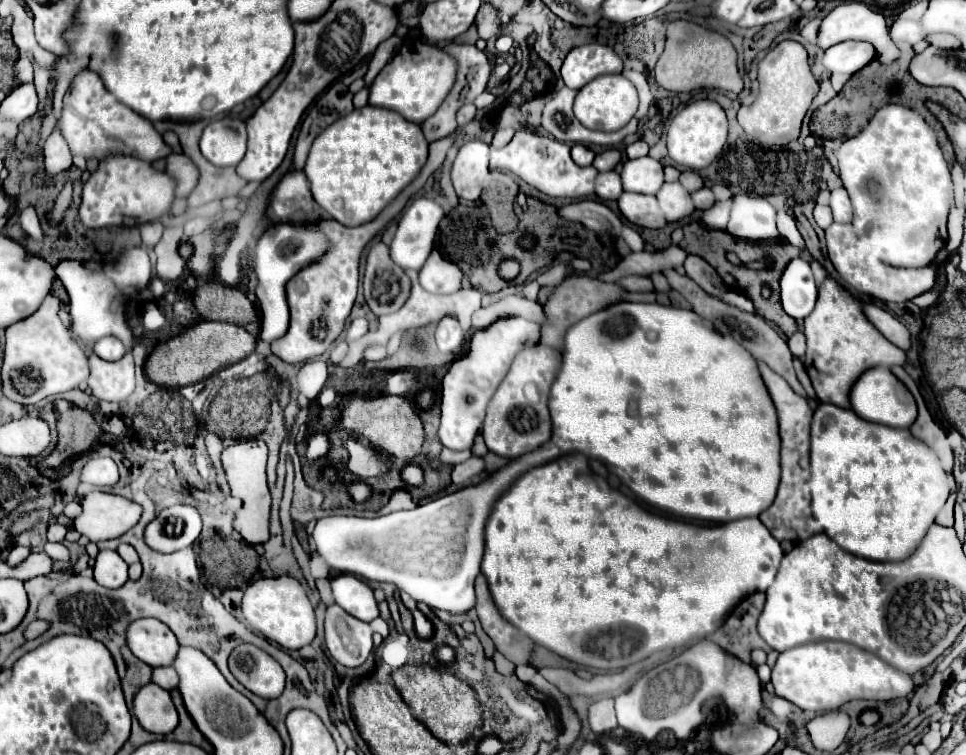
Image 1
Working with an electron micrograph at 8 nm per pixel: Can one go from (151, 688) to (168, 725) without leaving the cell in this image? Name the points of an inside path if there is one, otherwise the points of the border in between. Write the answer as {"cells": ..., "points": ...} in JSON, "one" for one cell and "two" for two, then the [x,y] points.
{"cells":"one","points":[[157,709]]}

